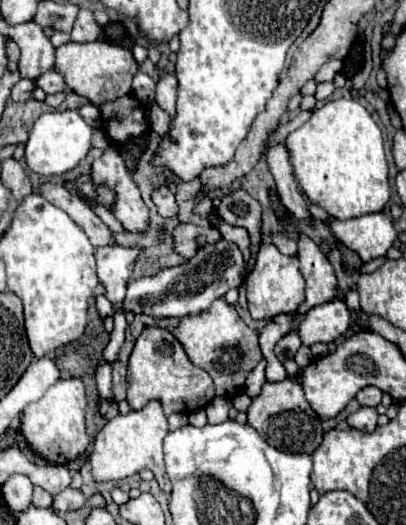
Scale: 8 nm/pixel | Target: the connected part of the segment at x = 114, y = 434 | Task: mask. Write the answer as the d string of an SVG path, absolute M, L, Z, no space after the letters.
M148 401L142 409L130 411L126 415L118 415L104 425L104 429L96 435L94 449L90 453L92 475L96 481L110 481L110 479L124 479L142 469L150 469L160 484L164 493L170 493L171 482L164 471L164 457L162 457L162 439L168 433L168 419L162 411L160 401Z

